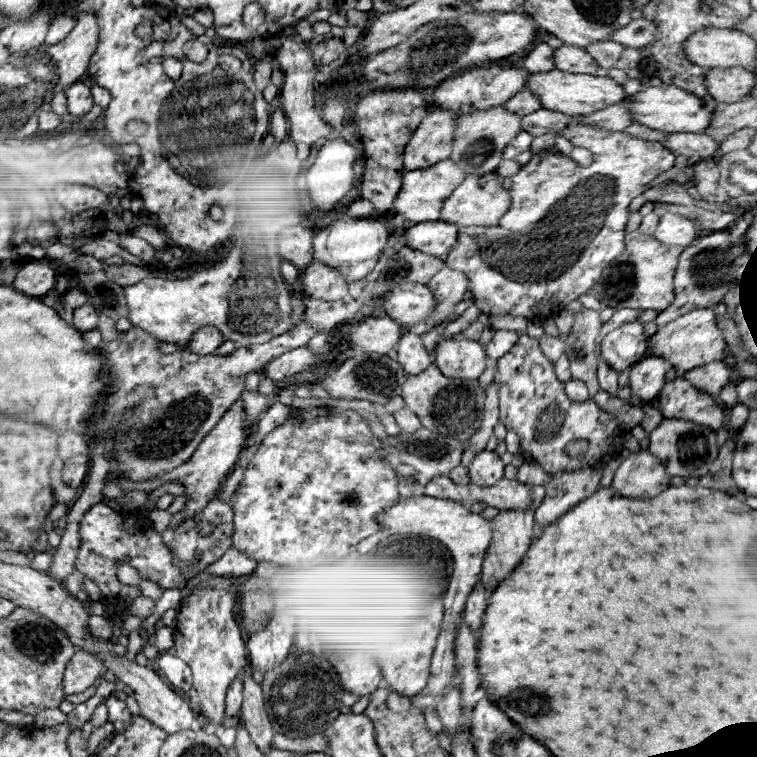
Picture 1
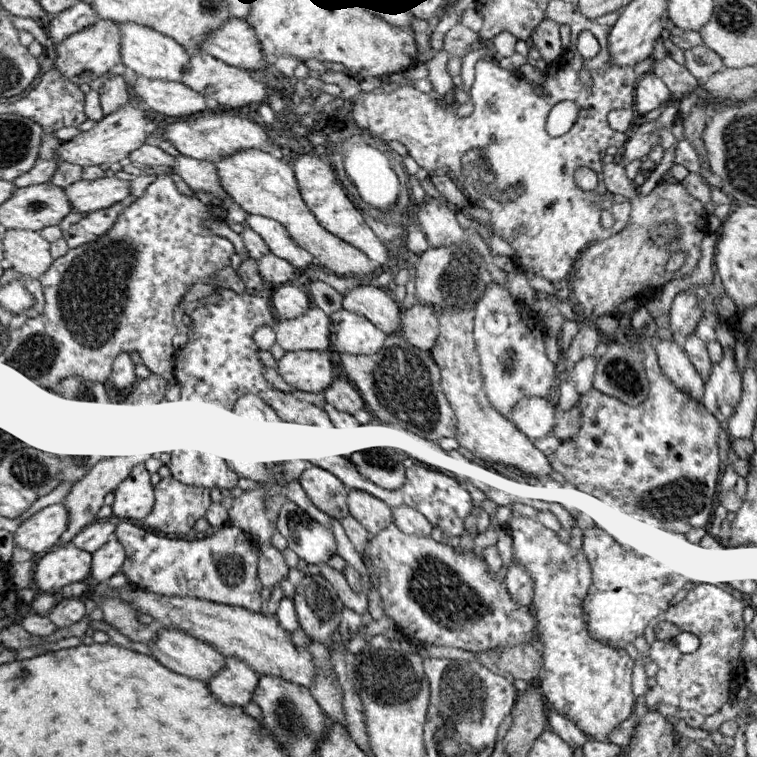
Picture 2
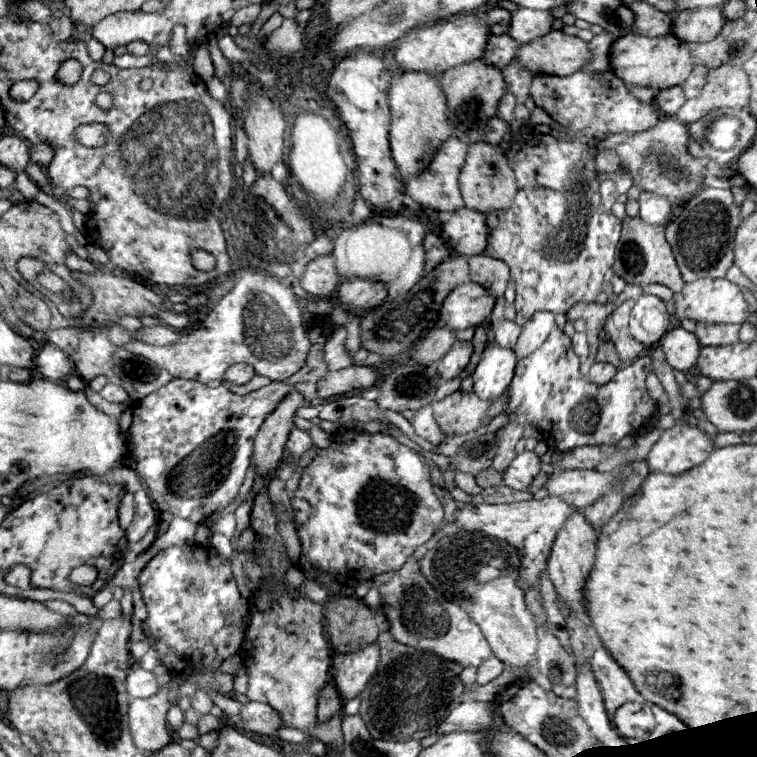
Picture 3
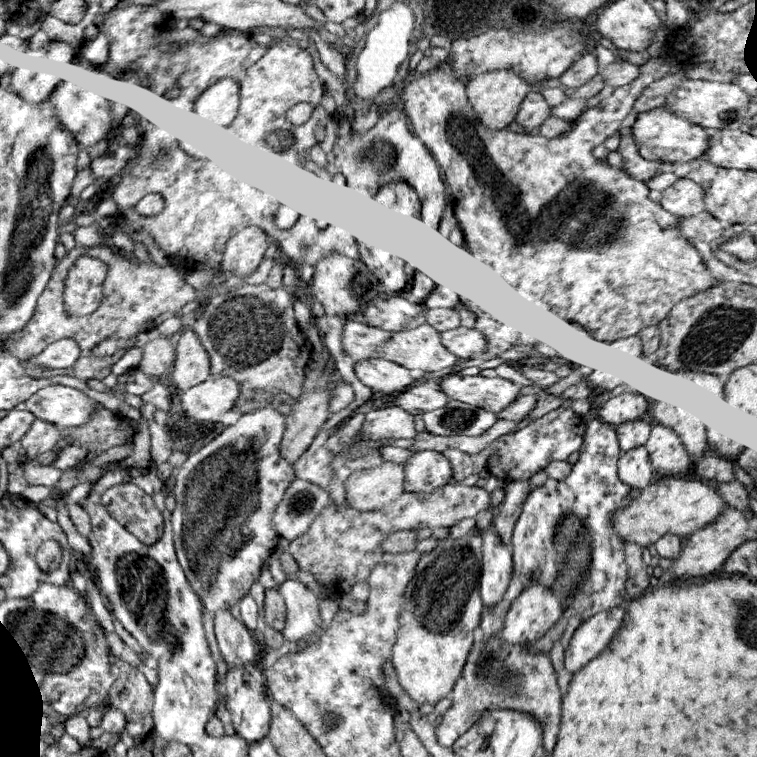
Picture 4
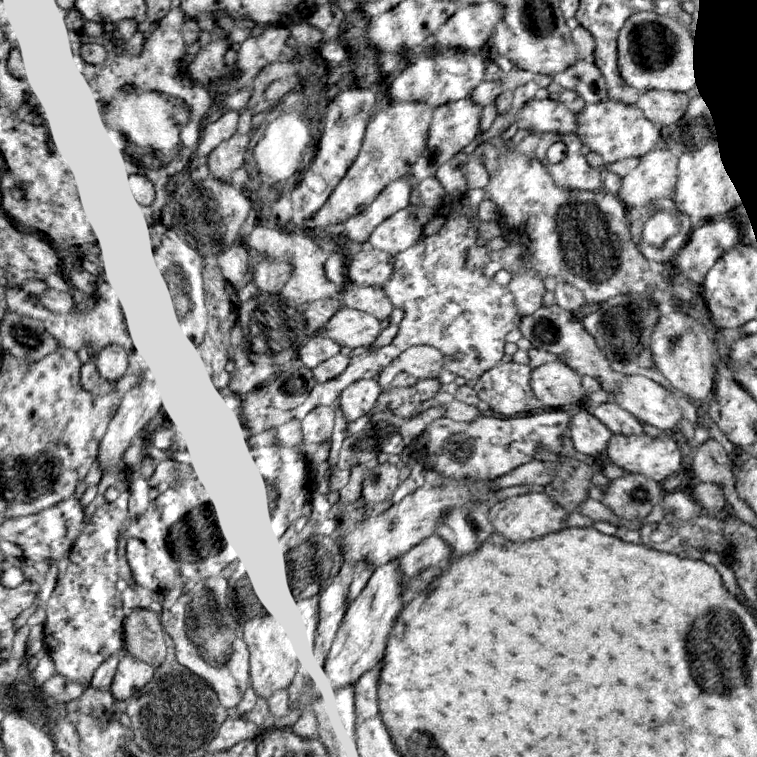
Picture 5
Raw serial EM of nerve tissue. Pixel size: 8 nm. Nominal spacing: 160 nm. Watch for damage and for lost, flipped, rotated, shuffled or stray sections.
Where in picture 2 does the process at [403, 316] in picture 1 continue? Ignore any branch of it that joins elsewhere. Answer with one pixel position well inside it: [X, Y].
[314, 371]

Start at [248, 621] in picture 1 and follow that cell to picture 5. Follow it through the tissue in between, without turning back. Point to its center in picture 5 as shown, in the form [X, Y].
[146, 640]

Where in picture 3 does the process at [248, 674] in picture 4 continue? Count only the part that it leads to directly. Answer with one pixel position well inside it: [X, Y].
[353, 672]

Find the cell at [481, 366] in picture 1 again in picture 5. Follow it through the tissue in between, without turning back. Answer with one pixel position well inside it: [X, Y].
[359, 399]

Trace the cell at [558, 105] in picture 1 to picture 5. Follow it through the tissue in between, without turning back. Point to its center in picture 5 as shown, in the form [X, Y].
[542, 116]

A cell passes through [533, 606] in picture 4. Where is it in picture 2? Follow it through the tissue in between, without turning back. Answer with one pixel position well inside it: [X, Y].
[175, 651]

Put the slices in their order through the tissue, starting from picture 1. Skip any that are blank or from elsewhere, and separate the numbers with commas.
1, 3, 5, 2, 4

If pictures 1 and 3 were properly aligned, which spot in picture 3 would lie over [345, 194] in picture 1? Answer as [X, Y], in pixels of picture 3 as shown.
[347, 204]

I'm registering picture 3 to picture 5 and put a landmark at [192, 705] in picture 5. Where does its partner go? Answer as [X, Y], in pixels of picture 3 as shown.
[424, 680]

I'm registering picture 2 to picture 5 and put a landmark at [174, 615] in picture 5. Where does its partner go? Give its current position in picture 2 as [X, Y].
[495, 697]

